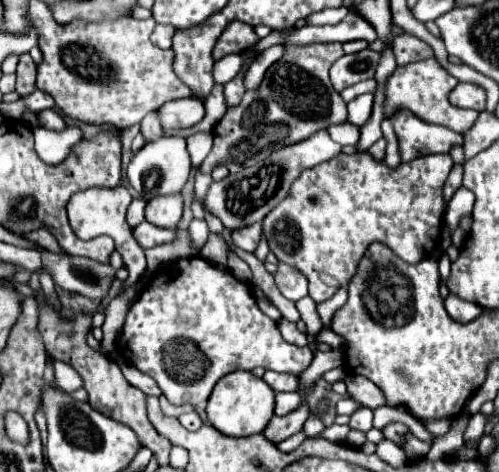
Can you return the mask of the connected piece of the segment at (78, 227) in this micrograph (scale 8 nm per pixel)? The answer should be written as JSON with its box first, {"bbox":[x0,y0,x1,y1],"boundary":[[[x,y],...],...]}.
{"bbox":[68,187,146,293],"boundary":[[[94,187],[94,189],[86,189],[86,191],[76,193],[68,203],[68,219],[70,219],[70,225],[72,225],[74,233],[80,239],[90,241],[90,239],[100,237],[100,235],[110,235],[116,241],[116,251],[122,255],[124,265],[130,271],[130,275],[124,281],[120,293],[126,291],[128,287],[132,287],[134,283],[138,283],[140,275],[146,271],[144,249],[138,245],[138,241],[134,241],[132,229],[126,223],[126,209],[128,209],[130,201],[132,201],[132,195],[126,187],[116,187],[116,189],[98,189],[98,187]]]}

